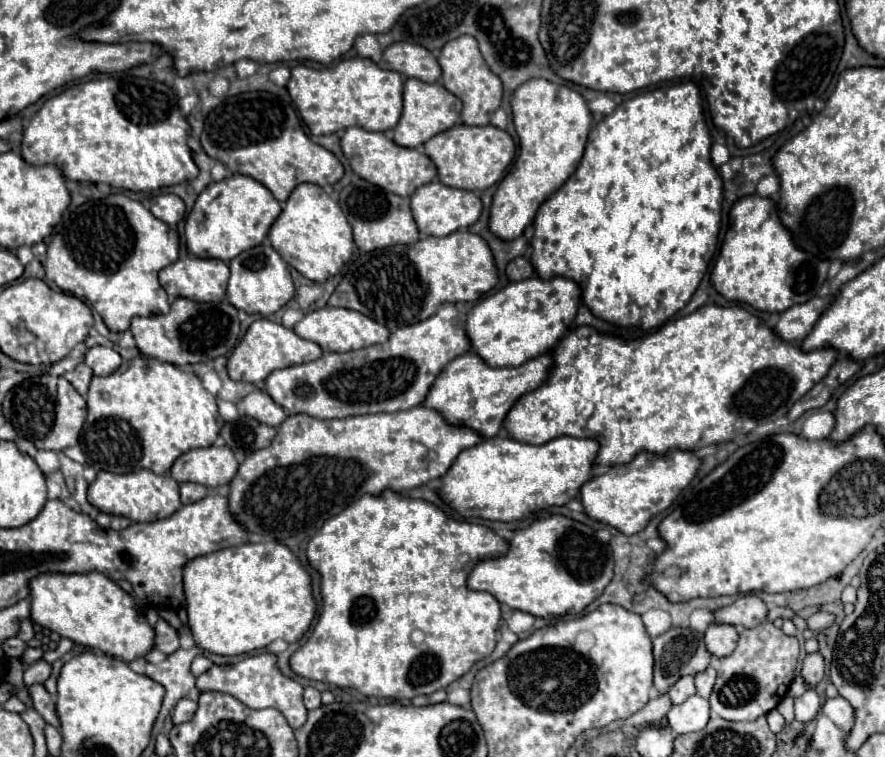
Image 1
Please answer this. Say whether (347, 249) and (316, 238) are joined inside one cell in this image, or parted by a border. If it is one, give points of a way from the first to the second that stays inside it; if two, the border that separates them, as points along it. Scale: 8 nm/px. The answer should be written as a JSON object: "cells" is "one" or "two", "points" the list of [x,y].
{"cells":"one","points":[[344,245]]}

